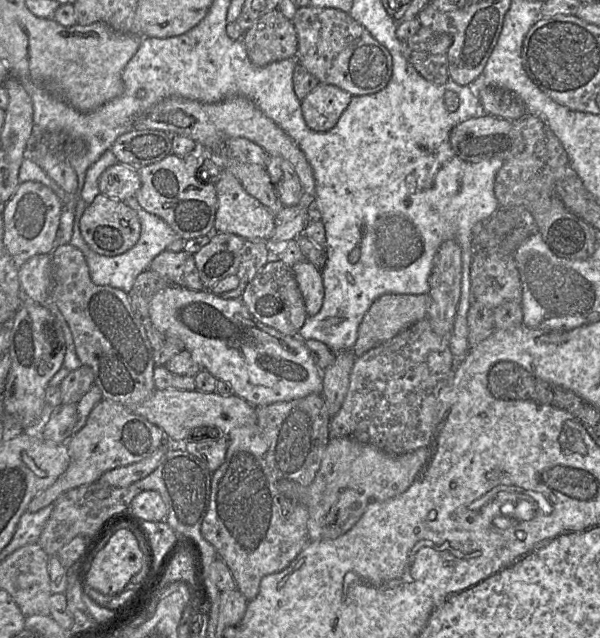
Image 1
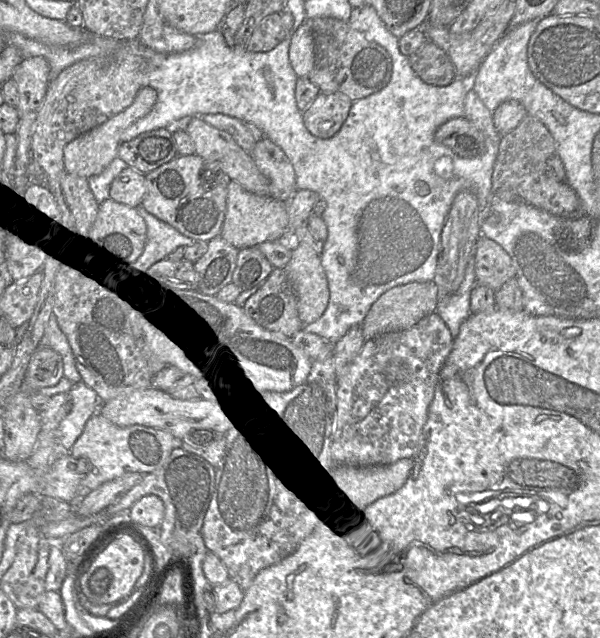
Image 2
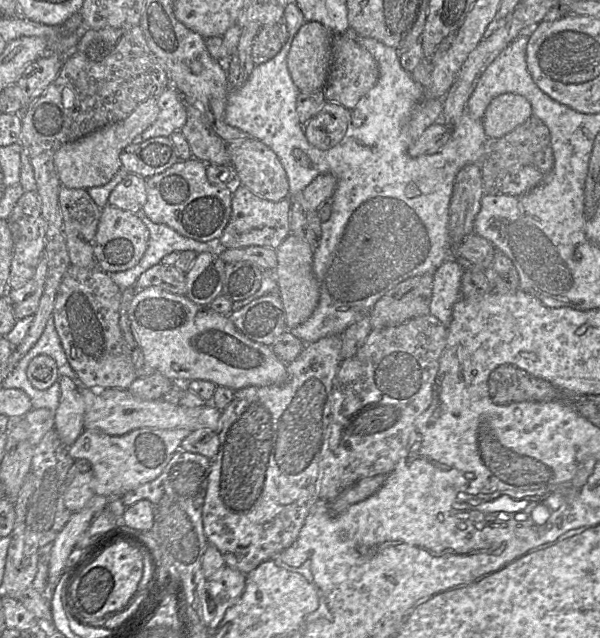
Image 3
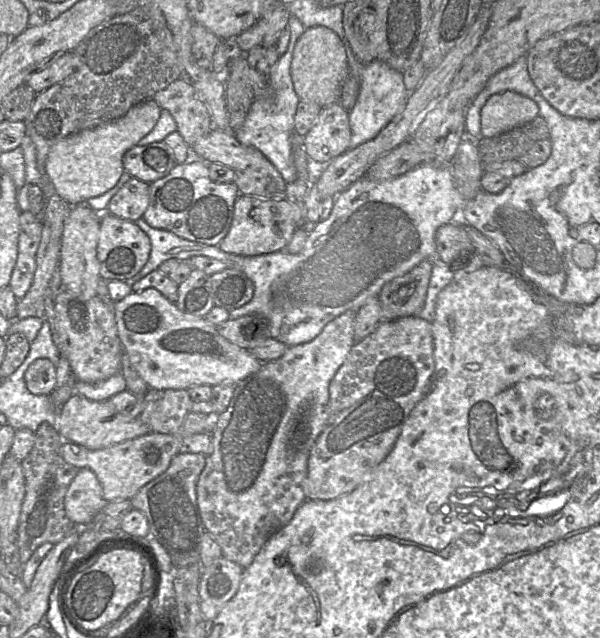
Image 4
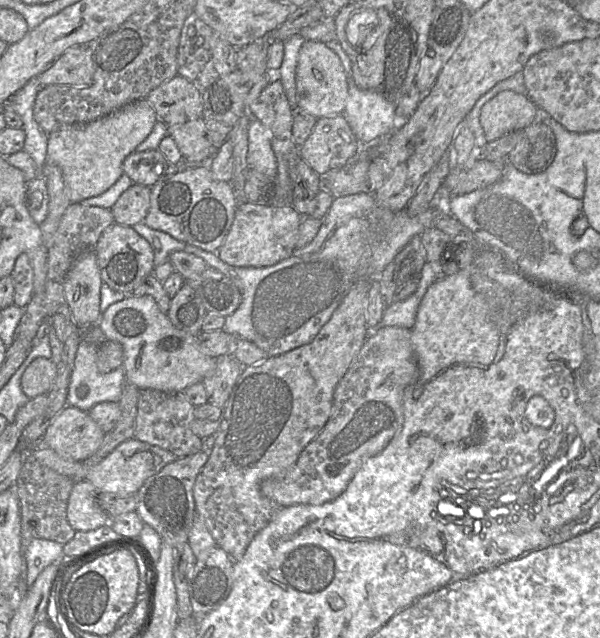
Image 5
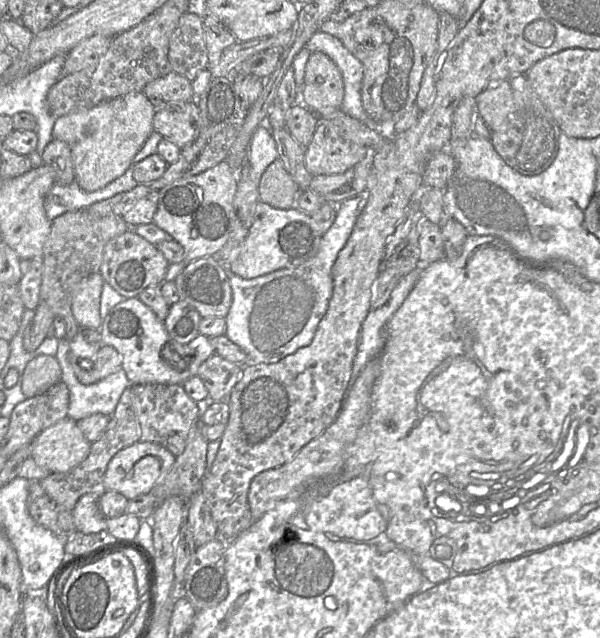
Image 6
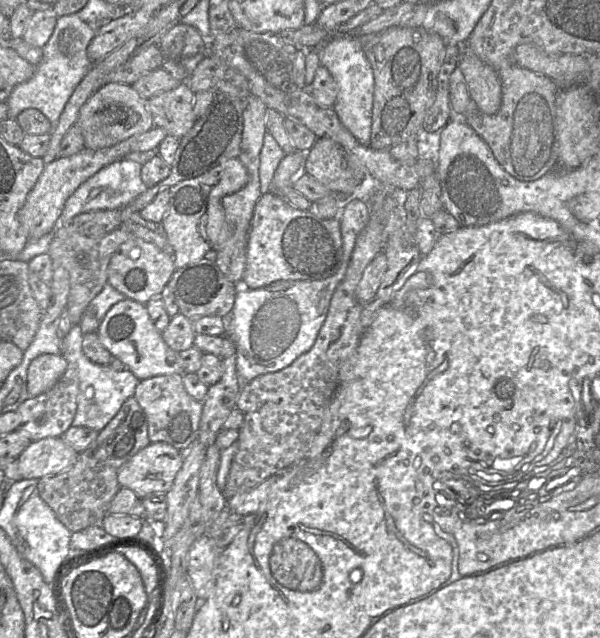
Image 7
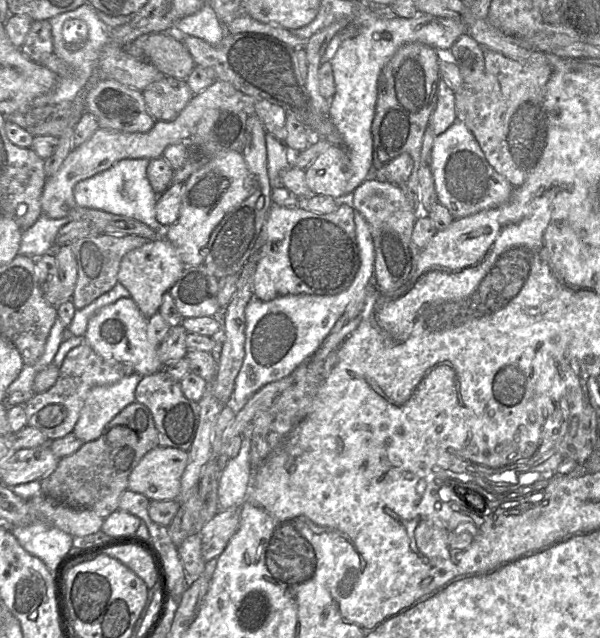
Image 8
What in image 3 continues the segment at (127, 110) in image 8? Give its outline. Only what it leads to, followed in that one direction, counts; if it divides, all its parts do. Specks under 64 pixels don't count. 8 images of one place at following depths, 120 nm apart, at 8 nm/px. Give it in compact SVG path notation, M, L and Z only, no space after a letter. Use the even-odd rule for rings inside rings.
M156 98L139 104L126 118L64 144L54 155L54 165L62 186L88 190L108 183L121 168L120 154L135 137L150 127L159 114Z

